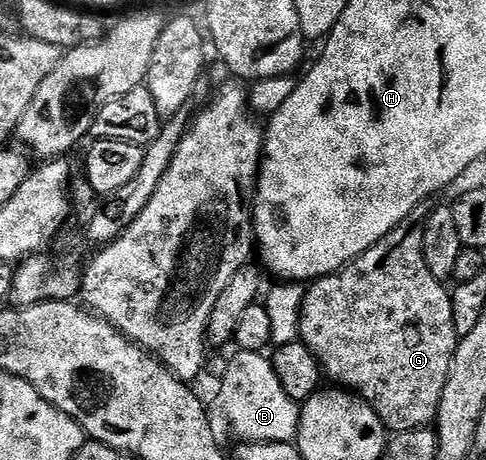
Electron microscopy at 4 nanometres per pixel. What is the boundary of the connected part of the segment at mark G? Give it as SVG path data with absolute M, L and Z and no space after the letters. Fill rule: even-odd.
M429 203L415 207L415 211L411 211L411 215L407 215L407 219L403 219L403 223L396 225L387 236L379 239L379 243L372 245L366 253L356 257L350 265L345 265L338 273L318 277L308 286L307 292L304 294L304 308L301 311L300 321L300 340L304 341L305 346L315 355L315 359L322 367L324 376L328 380L330 377L331 380L338 381L341 384L338 386L342 390L348 391L368 403L375 411L375 415L379 415L379 419L385 424L386 430L393 435L412 429L424 429L436 422L439 403L443 399L443 387L447 383L447 375L451 371L451 363L459 340L455 331L453 298L450 290L442 282L437 281L435 275L431 275L431 271L427 267L427 259L423 255L425 220L431 216L433 211L434 206Z

